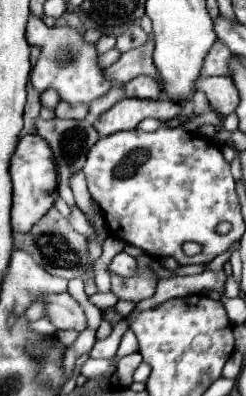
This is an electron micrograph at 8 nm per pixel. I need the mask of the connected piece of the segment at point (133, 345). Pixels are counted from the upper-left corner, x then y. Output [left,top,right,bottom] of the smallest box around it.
[114,330,138,367]

